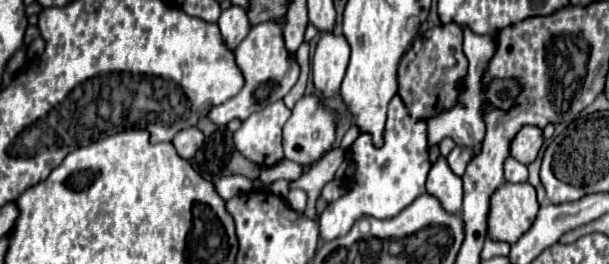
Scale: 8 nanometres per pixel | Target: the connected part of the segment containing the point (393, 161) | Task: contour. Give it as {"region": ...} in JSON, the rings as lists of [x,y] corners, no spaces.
{"region":[[[395,95],[387,107],[383,145],[373,147],[373,139],[369,139],[369,135],[359,135],[353,145],[345,149],[345,153],[347,159],[353,161],[357,167],[353,175],[343,179],[343,183],[347,185],[347,193],[341,195],[337,201],[327,203],[325,211],[321,213],[319,229],[323,241],[333,241],[335,237],[347,235],[353,223],[365,215],[375,219],[391,219],[425,193],[425,179],[431,169],[427,121],[413,119],[413,115],[405,111],[405,103],[401,103],[401,97]]]}

